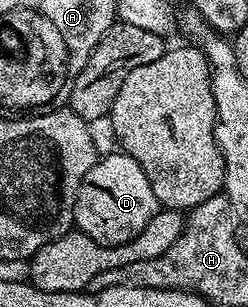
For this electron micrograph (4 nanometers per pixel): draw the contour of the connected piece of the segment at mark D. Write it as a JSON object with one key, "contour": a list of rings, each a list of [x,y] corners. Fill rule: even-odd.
{"contour":[[[114,151],[106,153],[87,171],[77,192],[73,208],[73,224],[100,245],[122,245],[135,239],[159,212],[155,191],[143,175],[143,167],[127,154]]]}

